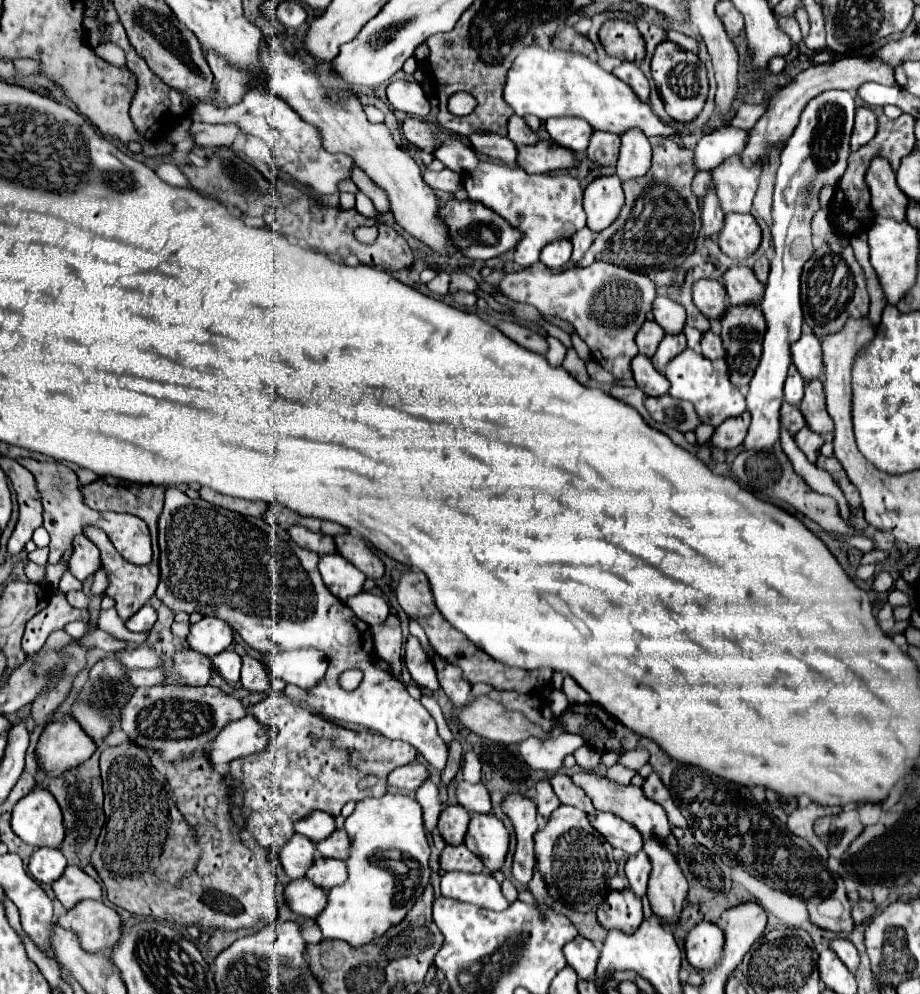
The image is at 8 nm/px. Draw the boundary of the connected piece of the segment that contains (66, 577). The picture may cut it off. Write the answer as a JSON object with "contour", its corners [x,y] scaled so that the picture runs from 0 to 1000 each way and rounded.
{"contour":[[[72,572],[72,576],[67,578],[67,582],[65,582],[65,589],[63,589],[63,595],[65,597],[74,597],[74,595],[87,595],[89,593],[89,587],[83,582],[83,580],[78,580],[78,576]]]}

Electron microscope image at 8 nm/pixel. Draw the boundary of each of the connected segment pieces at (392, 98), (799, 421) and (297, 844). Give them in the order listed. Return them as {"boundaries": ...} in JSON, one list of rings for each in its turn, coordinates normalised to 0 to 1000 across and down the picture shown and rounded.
{"boundaries":[[[[428,79],[422,90],[422,102],[433,110],[439,112],[443,116],[452,116],[452,118],[463,118],[467,112],[467,104],[457,88],[457,84],[452,84],[450,79]]],[[[850,405],[850,411],[848,411],[848,426],[859,434],[859,438],[865,438],[874,428],[874,418],[870,415],[867,409],[861,409],[859,405]]],[[[322,838],[307,852],[302,852],[300,860],[309,872],[309,878],[315,884],[326,884],[330,882],[335,872],[341,868],[343,854],[337,844],[330,844],[330,840]]]]}

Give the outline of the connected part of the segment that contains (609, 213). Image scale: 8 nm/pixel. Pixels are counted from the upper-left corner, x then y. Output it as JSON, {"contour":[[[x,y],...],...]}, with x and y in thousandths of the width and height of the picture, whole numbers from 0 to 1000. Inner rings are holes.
{"contour":[[[672,176],[650,178],[635,192],[635,212],[639,216],[639,228],[650,234],[667,224],[678,204],[676,182]]]}

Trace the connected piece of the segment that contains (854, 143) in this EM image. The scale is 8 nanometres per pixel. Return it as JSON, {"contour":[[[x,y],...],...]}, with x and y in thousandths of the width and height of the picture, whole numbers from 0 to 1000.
{"contour":[[[935,108],[930,112],[930,124],[924,140],[924,152],[933,152],[952,136],[952,116],[943,108]]]}

